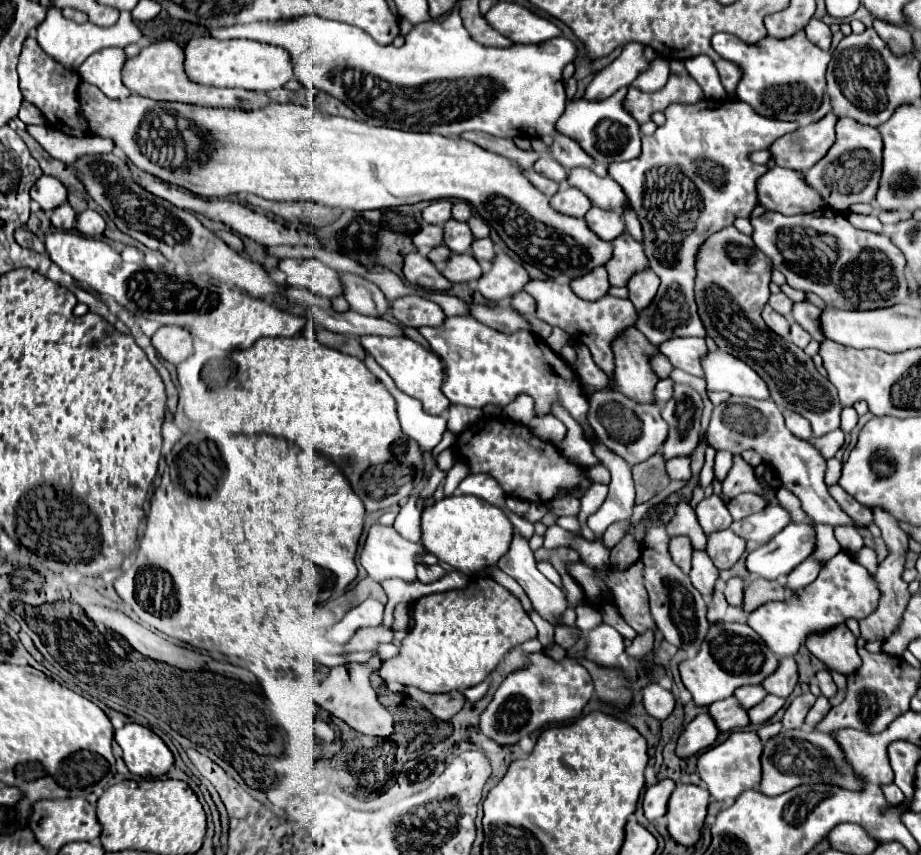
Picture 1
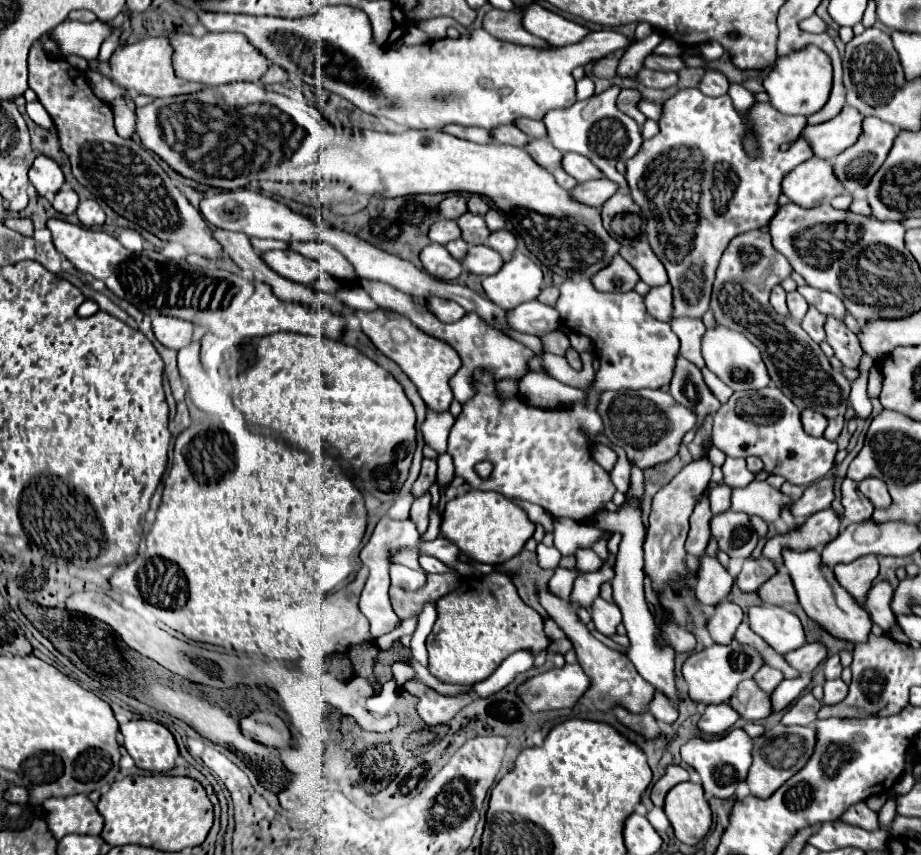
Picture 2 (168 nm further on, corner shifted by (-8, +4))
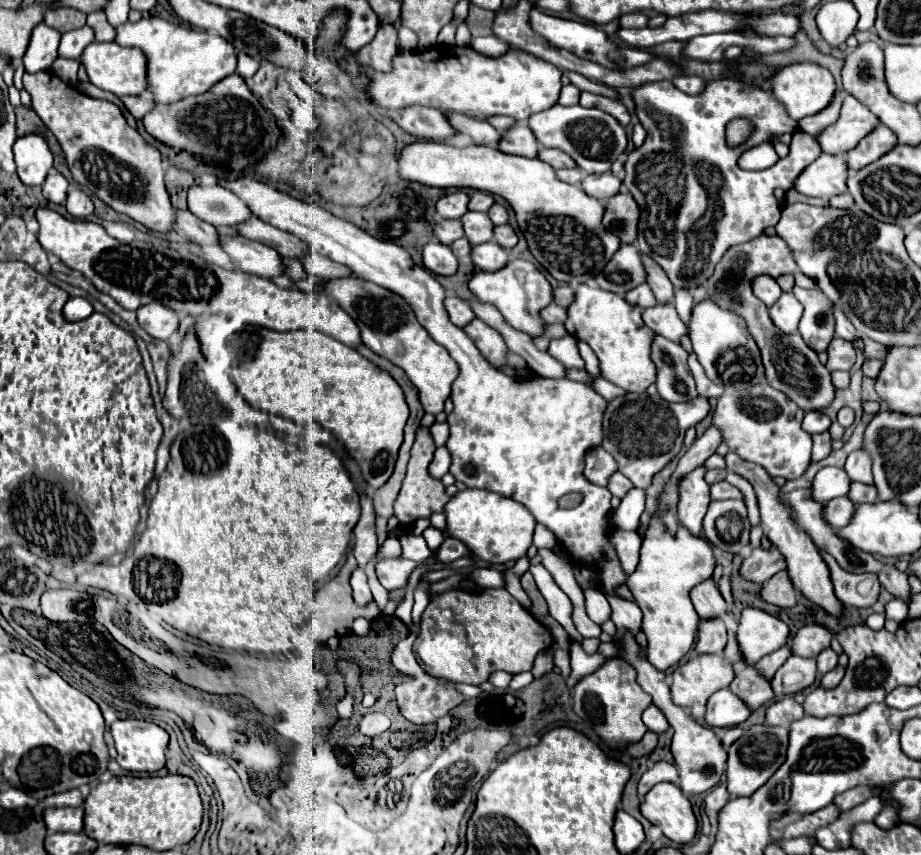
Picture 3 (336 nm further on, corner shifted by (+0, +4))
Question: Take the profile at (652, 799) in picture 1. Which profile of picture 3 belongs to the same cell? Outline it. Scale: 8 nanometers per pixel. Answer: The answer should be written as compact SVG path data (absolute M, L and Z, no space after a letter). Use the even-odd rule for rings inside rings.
M664 761L656 763L652 769L648 769L648 771L642 775L642 779L640 779L640 783L638 783L638 795L640 795L640 799L644 799L644 795L646 795L656 783L662 783L662 781L670 781L670 783L676 783L676 781L678 781L678 771L676 771L676 767L670 765L670 763L664 763Z

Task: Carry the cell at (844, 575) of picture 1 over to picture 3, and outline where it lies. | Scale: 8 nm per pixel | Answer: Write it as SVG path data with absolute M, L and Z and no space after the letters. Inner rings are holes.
M746 607L742 611L736 637L746 663L754 665L764 655L780 649L790 641L790 627L762 609Z

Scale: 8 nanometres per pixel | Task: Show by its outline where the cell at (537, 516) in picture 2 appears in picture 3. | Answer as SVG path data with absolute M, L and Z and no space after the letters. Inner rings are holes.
M538 523L538 525L536 525L536 531L534 531L534 545L536 545L538 549L540 549L540 547L548 547L548 549L552 549L556 543L558 543L558 541L556 541L554 533L552 533L546 525Z

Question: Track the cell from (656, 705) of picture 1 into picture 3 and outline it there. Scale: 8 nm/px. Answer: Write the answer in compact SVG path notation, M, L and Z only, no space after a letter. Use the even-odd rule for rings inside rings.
M650 705L644 713L642 713L642 721L644 721L644 725L650 729L650 731L654 731L654 733L664 733L670 725L668 725L668 721L666 721L666 717L664 717L664 713L656 707L656 705Z

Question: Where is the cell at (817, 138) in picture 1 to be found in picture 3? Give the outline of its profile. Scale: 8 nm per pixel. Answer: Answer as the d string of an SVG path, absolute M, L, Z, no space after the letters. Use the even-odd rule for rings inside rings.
M846 95L838 121L828 125L818 135L820 149L828 155L844 155L846 151L854 149L878 123L880 121L858 99Z

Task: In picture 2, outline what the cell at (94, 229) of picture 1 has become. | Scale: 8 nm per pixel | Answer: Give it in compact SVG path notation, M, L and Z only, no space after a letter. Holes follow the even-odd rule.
M88 199L88 201L80 201L78 209L76 209L76 215L80 219L82 225L86 227L98 227L98 225L104 225L104 211L102 207L94 201L94 199Z

